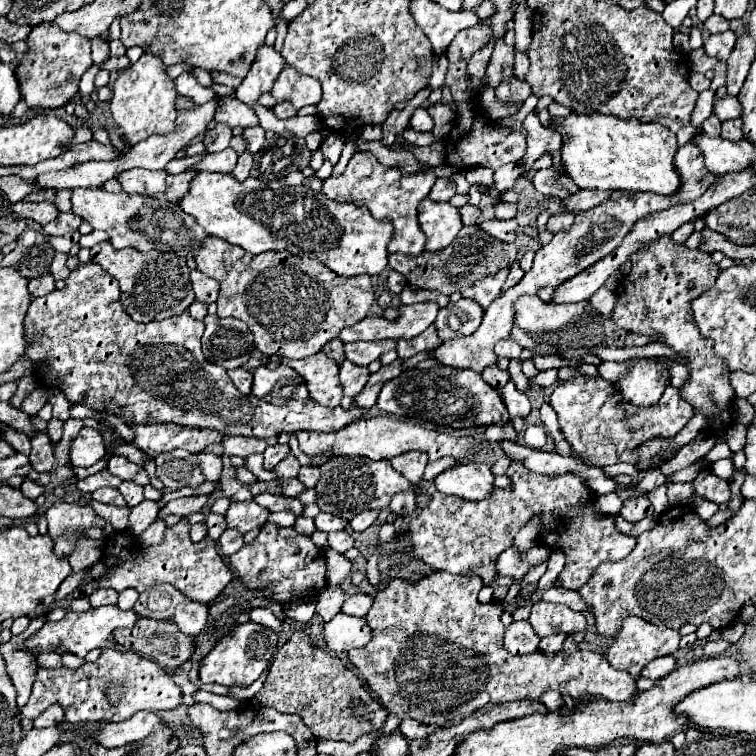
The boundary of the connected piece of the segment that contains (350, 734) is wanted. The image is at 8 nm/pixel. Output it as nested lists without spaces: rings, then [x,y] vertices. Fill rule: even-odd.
[[[294,632],[278,650],[262,690],[250,700],[254,706],[270,706],[284,714],[298,714],[318,740],[352,742],[360,734],[380,728],[386,710],[362,686],[358,674],[342,658],[316,648],[304,632]]]

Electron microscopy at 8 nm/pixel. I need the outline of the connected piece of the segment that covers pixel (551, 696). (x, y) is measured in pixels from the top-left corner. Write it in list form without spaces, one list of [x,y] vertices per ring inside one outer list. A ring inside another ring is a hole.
[[[546,692],[546,694],[540,698],[540,702],[542,702],[550,712],[560,712],[560,710],[564,708],[564,700],[562,700],[562,696],[560,696],[558,692]]]

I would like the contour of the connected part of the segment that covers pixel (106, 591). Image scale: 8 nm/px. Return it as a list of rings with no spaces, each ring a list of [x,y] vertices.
[[[98,588],[90,594],[90,604],[92,606],[104,606],[104,604],[116,604],[118,600],[118,592],[112,588]]]

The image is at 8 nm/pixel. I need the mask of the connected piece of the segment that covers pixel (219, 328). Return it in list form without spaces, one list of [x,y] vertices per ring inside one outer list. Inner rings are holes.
[[[204,318],[206,330],[202,336],[202,352],[204,356],[226,370],[244,366],[254,350],[254,338],[248,326],[236,318]]]

